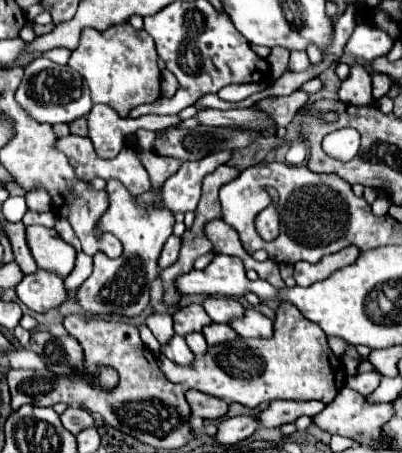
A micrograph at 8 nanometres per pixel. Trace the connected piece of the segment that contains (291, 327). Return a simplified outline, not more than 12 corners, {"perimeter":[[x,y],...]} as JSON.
{"perimeter":[[291,302],[271,338],[209,346],[169,382],[247,408],[329,404],[347,380],[323,330]]}

